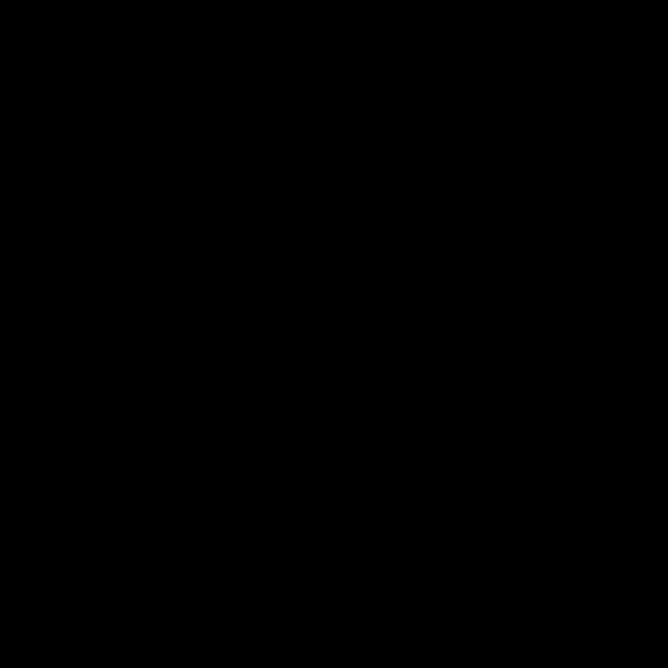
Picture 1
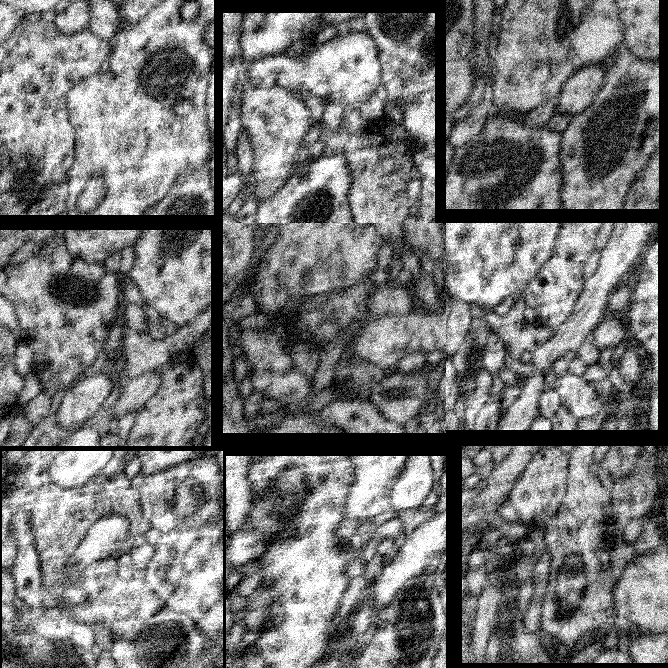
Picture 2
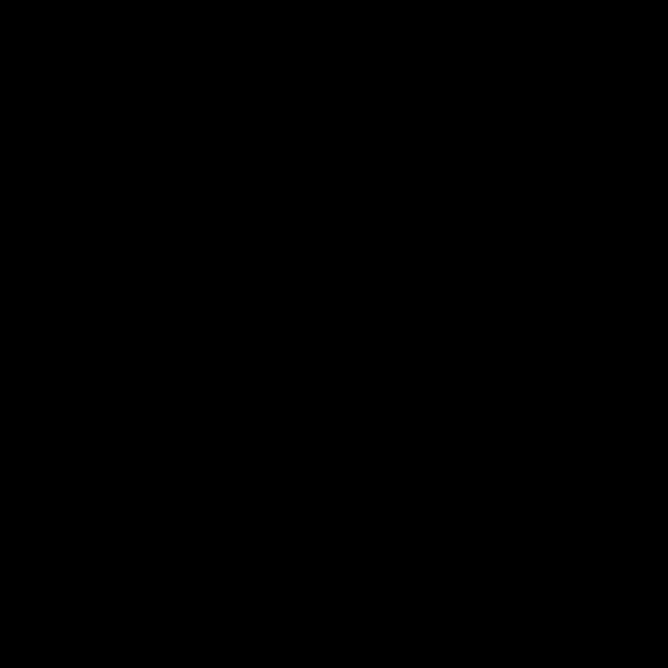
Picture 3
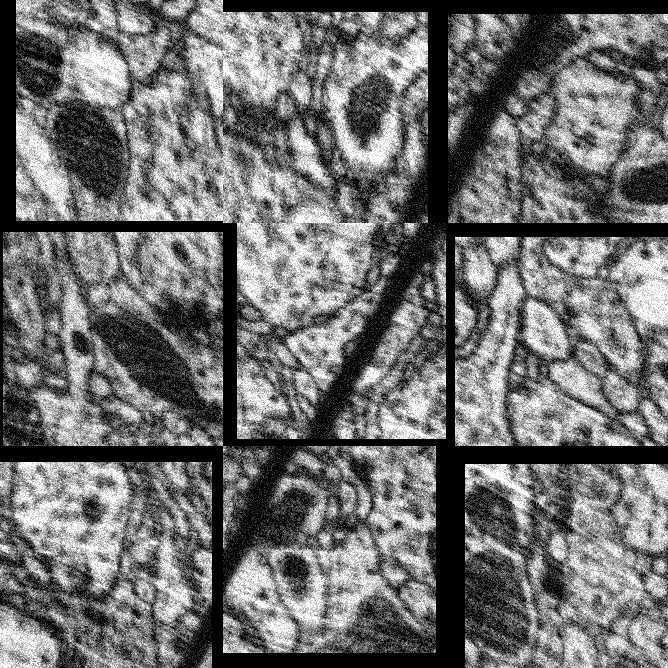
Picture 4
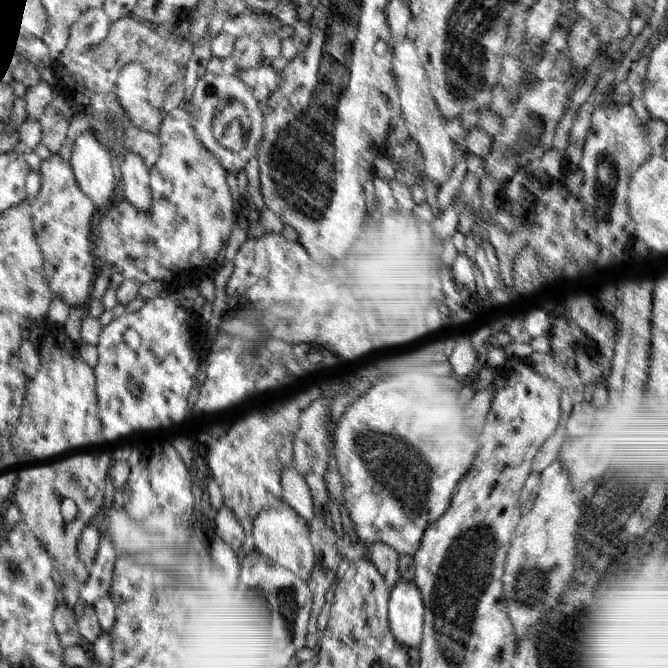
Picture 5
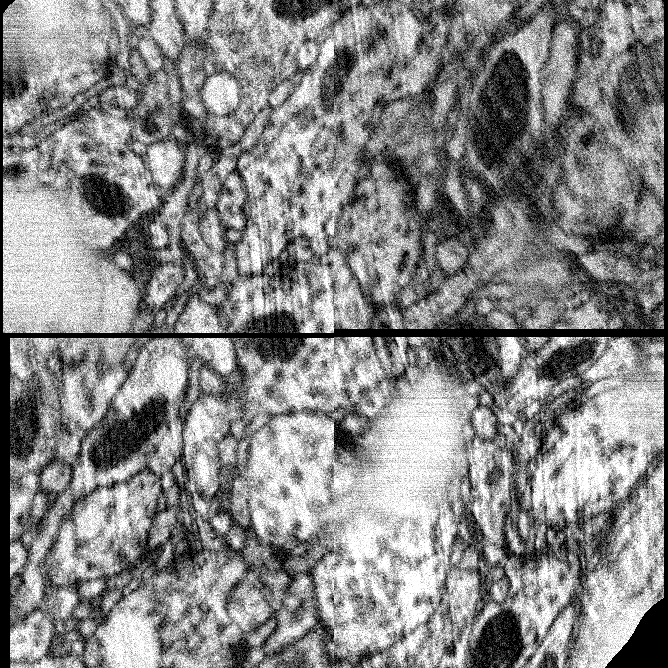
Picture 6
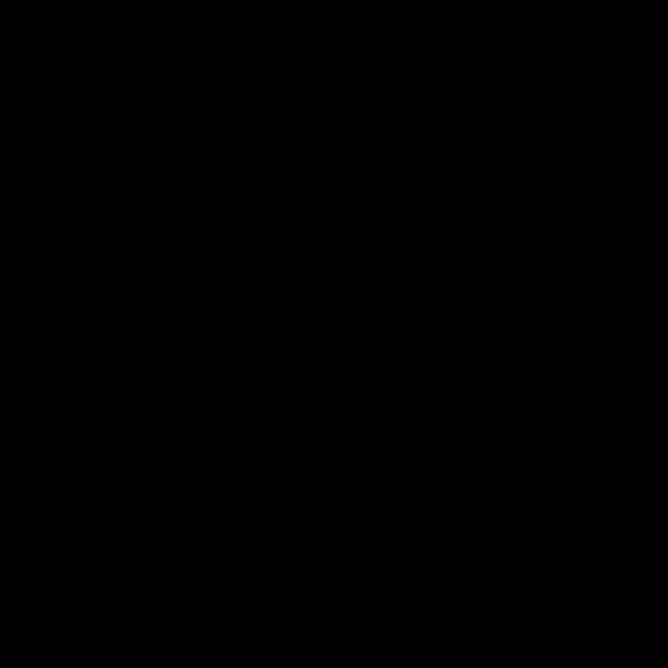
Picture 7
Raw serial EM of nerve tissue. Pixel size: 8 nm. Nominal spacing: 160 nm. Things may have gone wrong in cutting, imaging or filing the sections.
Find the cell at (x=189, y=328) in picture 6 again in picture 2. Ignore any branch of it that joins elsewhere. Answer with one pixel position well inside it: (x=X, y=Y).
(x=189, y=256)

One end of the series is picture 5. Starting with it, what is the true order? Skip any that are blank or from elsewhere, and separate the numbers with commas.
5, 2, 6, 4

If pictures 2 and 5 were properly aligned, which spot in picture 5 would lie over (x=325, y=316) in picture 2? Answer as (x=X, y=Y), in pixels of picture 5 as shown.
(x=285, y=331)

